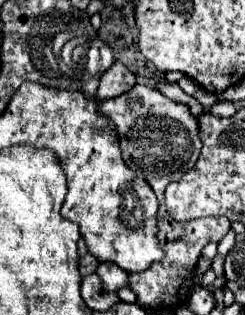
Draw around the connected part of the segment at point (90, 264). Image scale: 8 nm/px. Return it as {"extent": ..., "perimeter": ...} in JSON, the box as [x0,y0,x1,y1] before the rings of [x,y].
{"extent":[80,255,98,277],"perimeter":[[[84,255],[84,257],[80,257],[80,275],[82,277],[86,277],[86,275],[90,275],[90,273],[94,273],[96,271],[96,267],[98,267],[98,259],[94,257],[94,255]]]}

